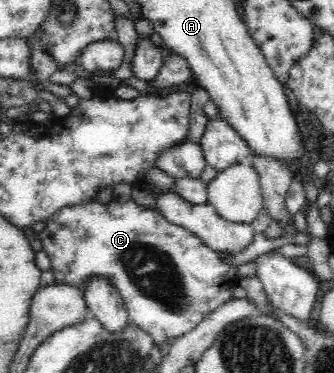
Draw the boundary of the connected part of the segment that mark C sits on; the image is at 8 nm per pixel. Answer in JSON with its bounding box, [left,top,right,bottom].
[40,200,308,345]

